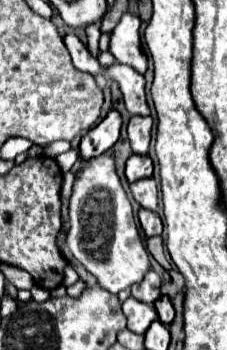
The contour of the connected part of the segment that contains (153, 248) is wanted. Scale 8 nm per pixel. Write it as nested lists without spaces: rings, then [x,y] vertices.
[[[160,236],[148,238],[146,246],[148,246],[148,252],[156,258],[156,262],[158,262],[164,270],[170,270],[170,268],[172,268],[170,262],[168,262],[168,258],[166,258],[166,254],[164,254],[164,244],[162,244],[162,238],[160,238]]]

